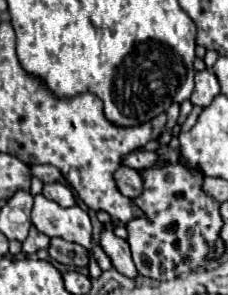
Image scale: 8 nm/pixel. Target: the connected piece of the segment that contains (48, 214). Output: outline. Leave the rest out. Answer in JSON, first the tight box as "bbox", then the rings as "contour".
{"bbox":[32,195,112,271],"contour":[[[34,195],[32,223],[40,233],[48,237],[62,237],[64,241],[74,241],[86,247],[88,251],[94,251],[94,257],[102,271],[112,269],[110,257],[98,245],[92,243],[90,217],[78,205],[64,209],[58,203],[46,199],[44,195]]]}

